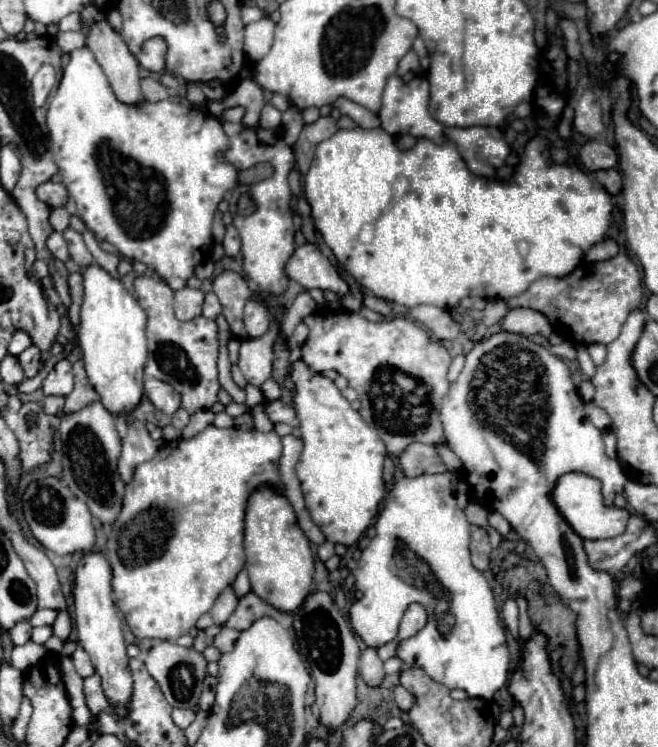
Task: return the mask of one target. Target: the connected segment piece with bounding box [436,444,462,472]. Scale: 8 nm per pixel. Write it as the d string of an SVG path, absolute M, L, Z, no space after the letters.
M436 444L436 452L438 452L440 458L444 460L448 472L456 472L456 470L462 466L462 462L458 460L458 456L456 456L456 454L446 446L446 444Z

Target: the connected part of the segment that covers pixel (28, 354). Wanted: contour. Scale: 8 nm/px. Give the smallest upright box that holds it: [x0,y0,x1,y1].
[18,346,42,378]

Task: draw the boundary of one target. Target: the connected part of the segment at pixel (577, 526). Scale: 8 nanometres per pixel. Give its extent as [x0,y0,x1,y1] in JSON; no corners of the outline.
[552,474,630,540]

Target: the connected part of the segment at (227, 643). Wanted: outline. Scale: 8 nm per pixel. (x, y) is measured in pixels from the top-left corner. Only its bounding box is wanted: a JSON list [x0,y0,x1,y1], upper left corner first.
[214,628,238,652]

